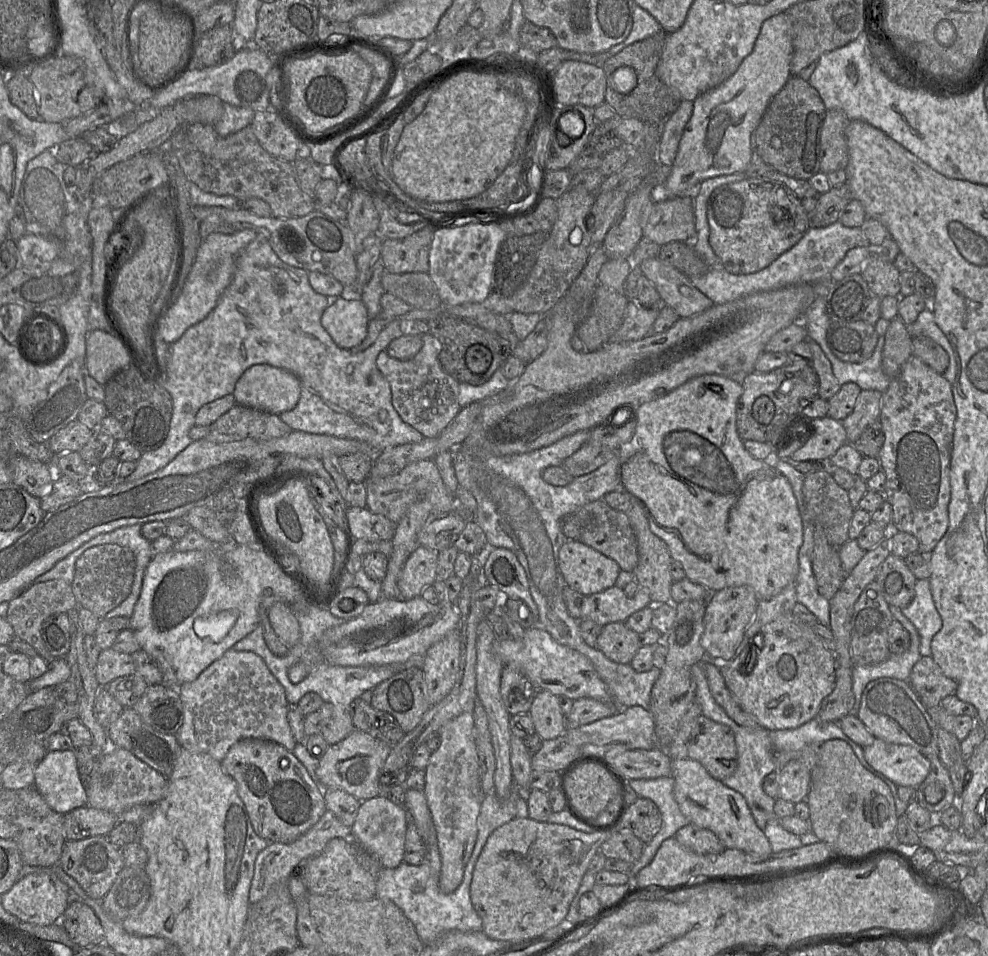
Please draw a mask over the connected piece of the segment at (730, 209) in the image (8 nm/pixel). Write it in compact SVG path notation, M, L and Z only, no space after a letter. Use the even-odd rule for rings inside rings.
M749 178L717 187L707 201L709 243L724 269L736 275L758 272L796 245L811 227L810 215L787 186Z

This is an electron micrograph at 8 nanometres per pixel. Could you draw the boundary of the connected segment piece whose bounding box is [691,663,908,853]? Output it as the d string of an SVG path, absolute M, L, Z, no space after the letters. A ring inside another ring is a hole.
M701 663L694 664L691 668L692 676L696 683L695 700L701 707L701 713L707 718L724 724L729 727L735 738L738 753L738 765L735 772L721 782L727 787L739 792L747 802L752 813L756 825L760 828L768 838L773 853L783 850L795 849L803 844L800 837L785 830L779 819L774 817L773 807L776 799L767 795L763 790L764 778L774 772L779 771L789 761L797 759L798 751L809 744L823 744L832 739L840 739L847 742L853 749L860 763L870 773L880 778L890 789L894 798L896 813L900 817L905 815L908 804L904 803L898 796L897 786L886 776L876 771L866 760L863 748L850 739L841 729L837 722L822 723L817 718L813 718L803 725L793 729L768 730L763 727L744 727L738 725L732 720L724 709L715 701L709 688L709 684Z

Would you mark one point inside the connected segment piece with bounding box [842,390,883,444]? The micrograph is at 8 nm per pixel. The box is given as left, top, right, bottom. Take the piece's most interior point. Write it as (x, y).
(867, 407)

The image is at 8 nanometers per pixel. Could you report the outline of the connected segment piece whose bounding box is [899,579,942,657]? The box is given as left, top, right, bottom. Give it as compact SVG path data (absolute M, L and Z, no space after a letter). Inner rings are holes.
M917 579L913 600L899 609L919 633L921 656L931 656L931 642L942 627L942 619L933 601L930 581Z

